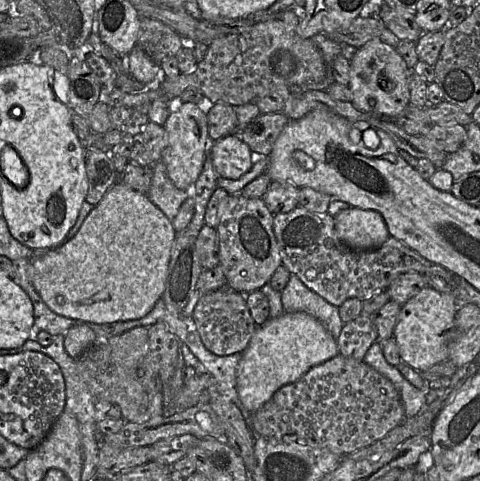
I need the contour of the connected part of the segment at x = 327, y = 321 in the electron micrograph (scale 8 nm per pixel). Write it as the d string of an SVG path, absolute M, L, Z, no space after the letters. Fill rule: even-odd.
M291 274L286 287L281 291L284 311L287 313L304 312L319 320L328 332L337 339L345 324L339 314L339 308L326 301L319 294L309 289L295 274Z

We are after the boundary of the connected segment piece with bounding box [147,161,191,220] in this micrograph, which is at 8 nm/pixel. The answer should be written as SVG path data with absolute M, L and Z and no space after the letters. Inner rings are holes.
M159 161L153 166L153 176L147 195L168 219L173 220L182 203L191 196L191 190L177 188L169 178L165 164Z

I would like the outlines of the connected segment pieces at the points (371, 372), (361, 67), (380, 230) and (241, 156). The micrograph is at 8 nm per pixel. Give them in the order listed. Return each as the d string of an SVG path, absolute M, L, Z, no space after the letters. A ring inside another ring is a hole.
M337 355L311 368L299 380L278 389L268 402L252 414L250 429L255 436L286 444L323 448L345 456L382 439L404 420L404 407L399 392L390 380L363 360Z
M374 38L357 48L350 60L349 89L354 107L368 114L396 118L410 104L409 69L395 48Z
M355 206L343 209L335 216L335 228L338 237L356 250L379 247L390 236L379 212Z
M229 134L211 142L209 157L220 177L238 179L253 166L254 154L238 136Z

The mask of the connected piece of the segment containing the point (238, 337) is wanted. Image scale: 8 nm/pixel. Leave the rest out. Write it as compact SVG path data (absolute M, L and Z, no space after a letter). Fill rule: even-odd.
M230 287L203 294L197 303L192 318L196 323L205 347L215 355L226 356L242 353L248 346L257 325L246 303L246 295Z

